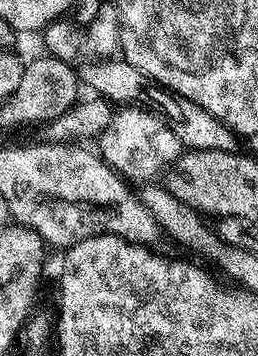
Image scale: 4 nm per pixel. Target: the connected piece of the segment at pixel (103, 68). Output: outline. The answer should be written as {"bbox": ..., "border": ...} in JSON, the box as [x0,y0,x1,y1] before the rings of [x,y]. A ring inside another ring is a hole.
{"bbox":[77,57,238,152],"border":[[[122,57],[117,58],[87,58],[88,61],[83,60],[77,76],[79,82],[86,88],[86,86],[97,93],[97,96],[104,98],[116,105],[132,105],[135,103],[146,103],[150,99],[154,104],[161,107],[160,110],[167,117],[167,124],[174,135],[178,137],[183,148],[187,150],[228,150],[235,152],[237,150],[238,139],[237,136],[231,132],[226,125],[220,123],[218,119],[210,115],[208,111],[197,107],[196,103],[186,100],[183,97],[176,96],[170,93],[169,90],[161,86],[154,86],[149,84],[149,78],[145,76],[136,67],[132,67]]]}

